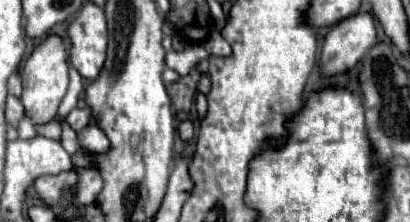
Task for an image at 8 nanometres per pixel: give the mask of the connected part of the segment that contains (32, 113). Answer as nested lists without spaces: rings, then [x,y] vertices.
[[[49,35],[47,39],[43,39],[35,51],[29,55],[29,59],[25,61],[23,69],[21,69],[21,77],[23,77],[23,95],[21,101],[25,105],[27,117],[19,123],[17,131],[19,131],[19,139],[31,139],[35,137],[35,125],[37,123],[47,123],[57,115],[57,107],[67,91],[69,85],[69,49],[71,43],[67,37],[61,35]]]

